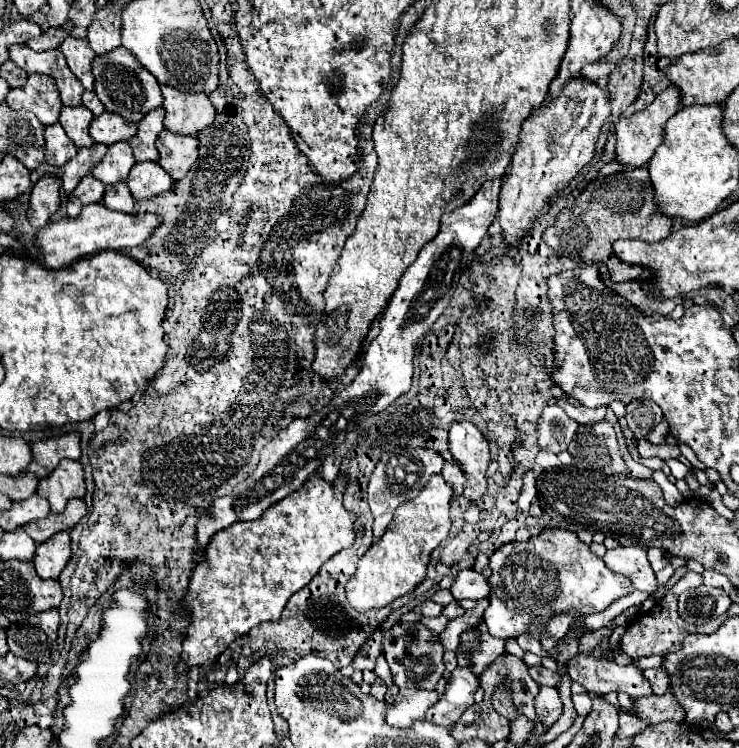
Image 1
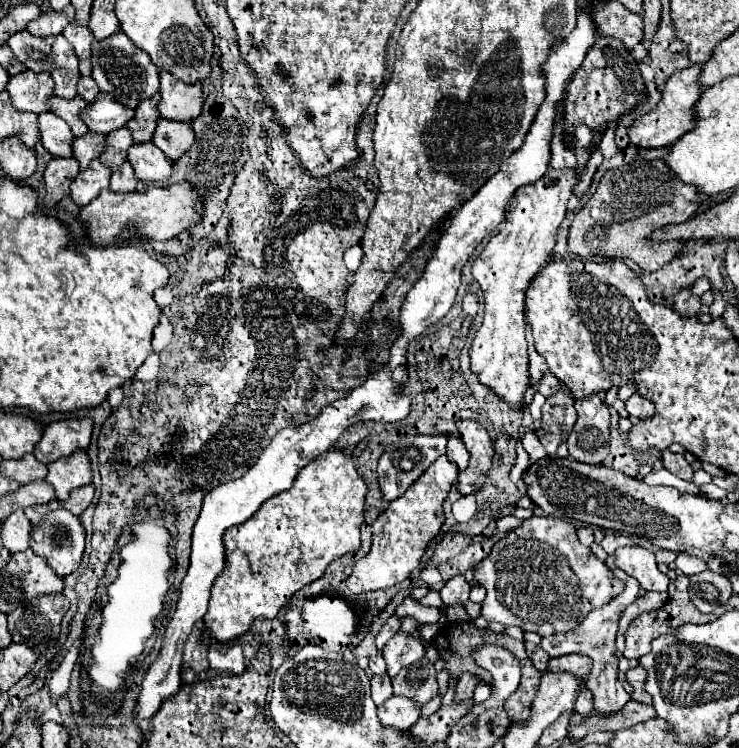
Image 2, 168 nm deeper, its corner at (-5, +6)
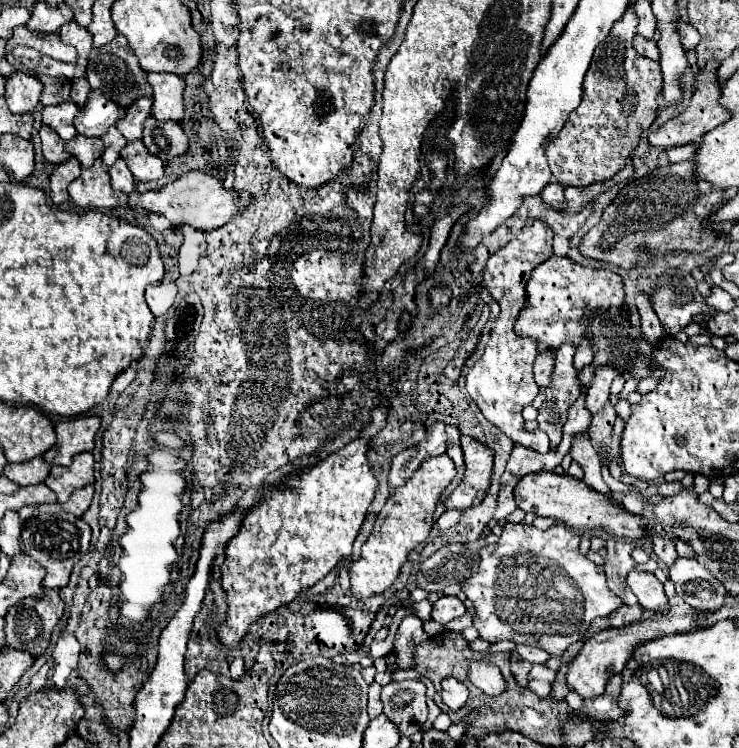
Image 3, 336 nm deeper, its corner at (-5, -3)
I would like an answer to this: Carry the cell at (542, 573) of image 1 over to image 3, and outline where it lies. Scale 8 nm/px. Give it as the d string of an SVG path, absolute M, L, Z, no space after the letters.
M506 523L504 533L500 535L498 543L486 545L480 551L480 565L476 575L472 575L466 583L462 583L462 591L468 601L472 601L474 609L474 627L478 629L478 637L496 643L496 641L512 641L522 645L540 647L550 653L550 657L560 657L572 643L580 639L580 599L582 599L582 623L588 625L596 617L608 617L614 613L622 599L610 593L606 585L604 567L588 561L578 551L578 533L564 527L554 525L548 531L540 531L526 523Z

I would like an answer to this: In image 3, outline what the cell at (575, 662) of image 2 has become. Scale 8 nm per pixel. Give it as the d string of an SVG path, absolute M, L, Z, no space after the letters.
M534 665L530 675L528 675L528 689L536 693L538 697L548 697L552 691L556 671L544 667L544 665Z

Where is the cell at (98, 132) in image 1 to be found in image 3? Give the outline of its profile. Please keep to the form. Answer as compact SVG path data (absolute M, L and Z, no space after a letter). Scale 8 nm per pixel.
M92 89L86 105L80 107L74 117L74 127L80 135L102 137L118 119L122 119L122 107L102 95L102 91Z

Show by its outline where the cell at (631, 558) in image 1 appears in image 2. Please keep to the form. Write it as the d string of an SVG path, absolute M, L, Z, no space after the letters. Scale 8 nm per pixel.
M626 546L614 552L616 566L624 570L628 576L634 576L644 590L666 592L668 576L662 574L656 566L656 556L652 550L642 546Z

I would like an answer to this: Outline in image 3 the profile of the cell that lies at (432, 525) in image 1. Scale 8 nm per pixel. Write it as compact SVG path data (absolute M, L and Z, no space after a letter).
M446 453L438 457L430 457L420 465L418 471L414 471L414 475L406 481L404 487L400 487L388 497L386 505L376 517L370 537L362 545L360 559L352 561L348 567L352 595L356 599L366 599L394 585L394 579L398 577L398 571L406 561L408 553L428 537L432 529L432 515L436 509L436 501L450 485L454 475L456 475L454 461Z

